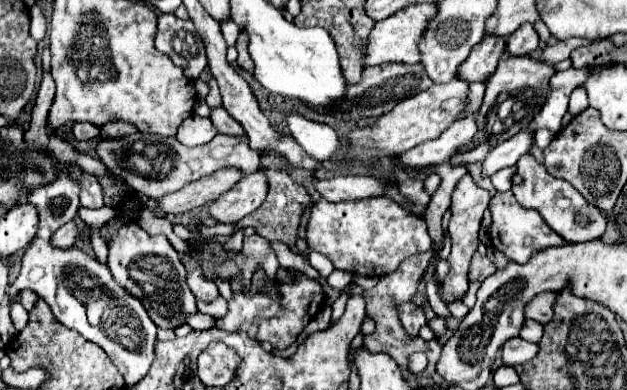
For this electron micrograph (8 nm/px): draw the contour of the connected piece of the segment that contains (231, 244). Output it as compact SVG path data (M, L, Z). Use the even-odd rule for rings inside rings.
M244 228L239 229L233 234L223 245L223 248L227 254L232 251L241 251L243 246Z

